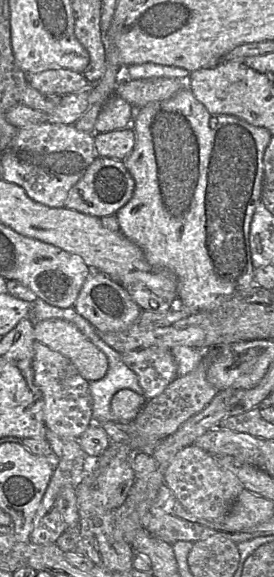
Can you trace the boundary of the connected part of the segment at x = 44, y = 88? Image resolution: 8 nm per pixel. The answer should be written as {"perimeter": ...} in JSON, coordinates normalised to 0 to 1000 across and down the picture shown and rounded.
{"perimeter":[[[234,118],[102,130],[102,146],[142,159],[208,165],[292,159],[339,147],[299,127]]]}

